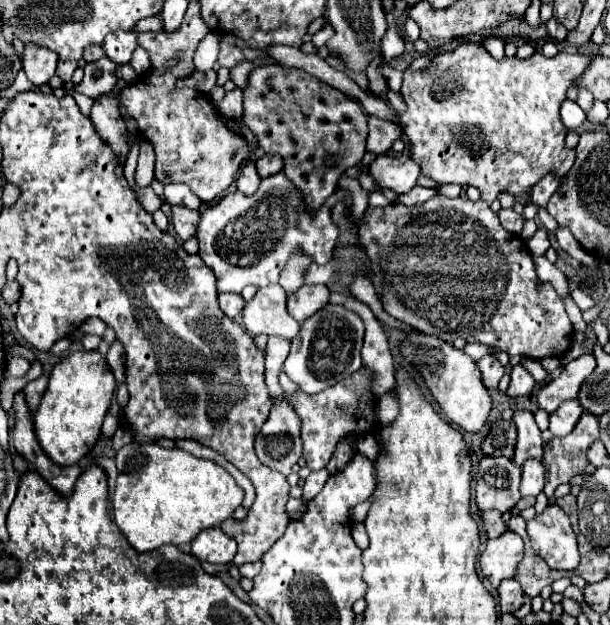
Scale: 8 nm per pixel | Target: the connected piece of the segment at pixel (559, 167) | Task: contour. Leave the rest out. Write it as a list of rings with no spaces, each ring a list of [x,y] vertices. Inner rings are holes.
[[[467,42],[467,44],[461,44],[457,46],[453,52],[445,52],[441,56],[435,56],[431,60],[431,64],[419,72],[419,74],[405,74],[403,76],[403,86],[401,86],[401,96],[407,104],[407,112],[405,114],[399,114],[399,120],[401,120],[401,126],[403,126],[403,132],[407,136],[409,142],[413,142],[413,152],[411,152],[411,158],[417,160],[417,164],[421,166],[421,174],[423,176],[429,176],[433,178],[435,182],[439,184],[469,184],[469,186],[477,186],[481,190],[481,198],[485,202],[493,202],[497,198],[497,194],[501,190],[507,190],[511,192],[513,196],[519,196],[519,194],[527,194],[547,172],[555,172],[559,176],[565,176],[569,172],[569,168],[573,166],[575,162],[575,150],[567,150],[565,148],[565,136],[567,136],[567,128],[561,124],[561,118],[559,118],[559,108],[563,104],[563,100],[567,98],[565,92],[569,88],[569,84],[585,70],[585,66],[589,64],[589,56],[587,54],[569,54],[569,52],[559,52],[555,58],[545,58],[543,54],[535,52],[533,56],[529,56],[527,60],[519,60],[517,56],[513,58],[505,58],[501,62],[497,62],[483,46],[479,44],[473,44],[473,42]],[[469,130],[469,144],[463,142],[463,134]]]

